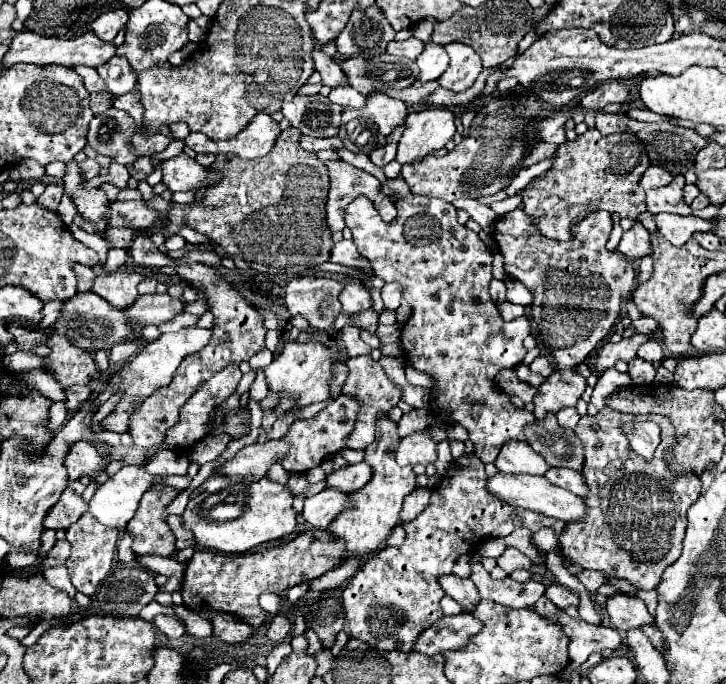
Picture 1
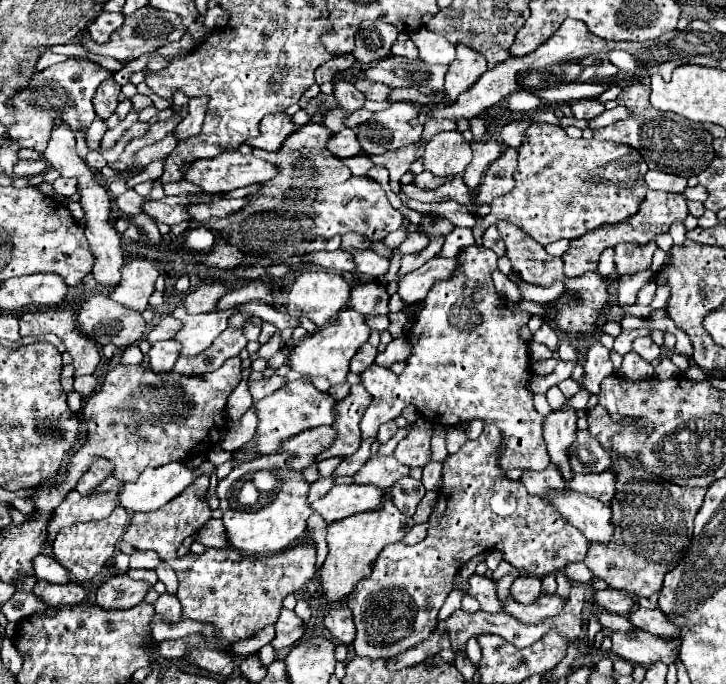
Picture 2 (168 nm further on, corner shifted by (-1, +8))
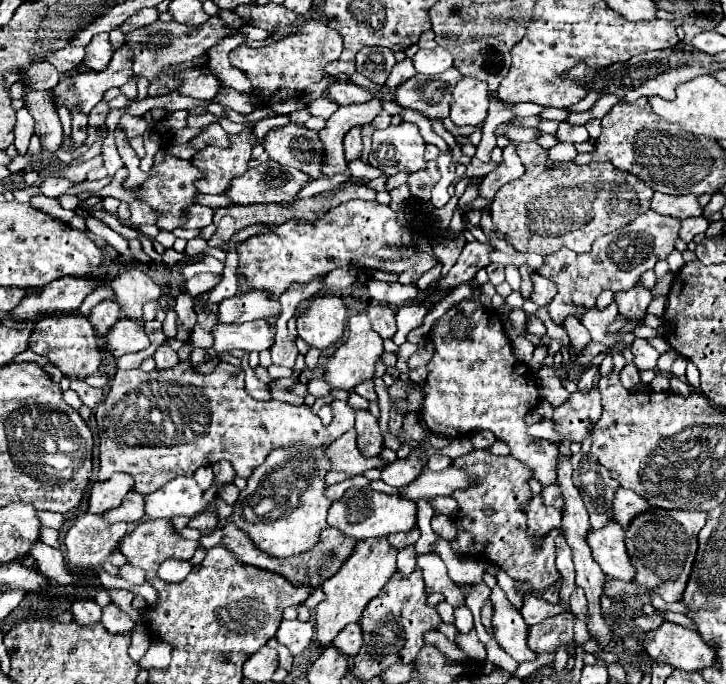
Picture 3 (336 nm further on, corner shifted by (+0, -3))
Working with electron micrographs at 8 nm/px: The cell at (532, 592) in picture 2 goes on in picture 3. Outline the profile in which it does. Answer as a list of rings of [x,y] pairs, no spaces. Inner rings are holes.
[[[537,594],[525,596],[525,618],[527,618],[529,626],[535,626],[545,618],[551,618],[551,616],[557,616],[563,612],[571,612],[571,608],[563,606],[563,604],[549,604],[543,598],[539,598]]]

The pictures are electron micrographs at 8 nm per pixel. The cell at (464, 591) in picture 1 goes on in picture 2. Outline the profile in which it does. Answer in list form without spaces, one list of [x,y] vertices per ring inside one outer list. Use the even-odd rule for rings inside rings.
[[[472,575],[468,579],[468,595],[472,595],[478,603],[482,611],[488,613],[498,613],[502,609],[502,605],[498,605],[498,597],[496,597],[496,583],[484,575]]]

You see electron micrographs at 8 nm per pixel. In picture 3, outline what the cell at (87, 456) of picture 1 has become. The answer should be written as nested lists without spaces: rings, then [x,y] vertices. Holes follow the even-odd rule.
[[[113,474],[105,482],[97,482],[91,488],[89,496],[89,512],[101,514],[111,508],[117,508],[127,492],[133,490],[133,478],[129,474]]]

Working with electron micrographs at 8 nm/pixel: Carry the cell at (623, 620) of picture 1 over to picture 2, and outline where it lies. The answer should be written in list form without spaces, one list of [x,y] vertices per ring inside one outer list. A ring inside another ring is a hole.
[[[636,609],[630,611],[628,619],[642,631],[648,631],[652,635],[666,635],[666,637],[678,637],[678,629],[666,619],[666,615],[660,609]]]

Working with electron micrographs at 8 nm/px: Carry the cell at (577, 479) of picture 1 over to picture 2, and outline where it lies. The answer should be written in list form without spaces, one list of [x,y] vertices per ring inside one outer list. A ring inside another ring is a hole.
[[[604,471],[604,473],[574,473],[572,479],[568,481],[568,487],[580,493],[586,493],[604,505],[608,505],[610,497],[614,495],[614,473]]]

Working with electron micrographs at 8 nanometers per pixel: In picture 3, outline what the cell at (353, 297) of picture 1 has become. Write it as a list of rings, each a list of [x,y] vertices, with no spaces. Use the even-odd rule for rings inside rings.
[[[373,302],[373,304],[369,304],[367,314],[369,314],[369,320],[371,320],[371,324],[373,324],[373,330],[377,330],[377,334],[379,334],[383,340],[395,336],[395,332],[397,332],[395,310],[385,308],[385,304]]]

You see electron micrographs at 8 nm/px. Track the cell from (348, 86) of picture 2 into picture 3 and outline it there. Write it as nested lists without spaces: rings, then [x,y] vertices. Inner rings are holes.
[[[361,126],[351,128],[345,136],[345,162],[353,162],[361,158],[363,144],[361,144]]]

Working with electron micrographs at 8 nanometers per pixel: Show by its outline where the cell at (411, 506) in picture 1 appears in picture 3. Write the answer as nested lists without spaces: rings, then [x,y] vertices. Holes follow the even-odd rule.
[[[413,546],[403,548],[403,550],[397,554],[397,568],[399,568],[399,572],[403,574],[403,578],[407,578],[411,572],[415,572],[417,562],[415,562],[415,548],[413,548]]]

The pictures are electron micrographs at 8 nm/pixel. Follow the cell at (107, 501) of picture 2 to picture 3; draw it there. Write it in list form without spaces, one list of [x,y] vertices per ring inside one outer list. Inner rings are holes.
[[[131,490],[119,508],[113,508],[103,514],[105,520],[109,520],[109,522],[139,522],[145,516],[145,510],[143,510],[145,500],[143,498],[145,498],[143,494]]]

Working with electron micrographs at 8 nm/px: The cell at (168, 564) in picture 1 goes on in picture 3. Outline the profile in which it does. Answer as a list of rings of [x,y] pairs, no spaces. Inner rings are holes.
[[[125,564],[119,568],[119,578],[131,582],[131,584],[145,584],[145,572],[137,566],[131,566],[131,564]]]

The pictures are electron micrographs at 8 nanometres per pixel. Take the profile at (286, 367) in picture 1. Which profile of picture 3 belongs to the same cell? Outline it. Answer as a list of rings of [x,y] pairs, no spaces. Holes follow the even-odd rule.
[[[365,312],[351,316],[349,320],[349,334],[347,334],[347,342],[343,342],[337,352],[327,360],[327,370],[323,374],[323,378],[333,386],[333,388],[341,388],[341,390],[353,390],[357,384],[371,380],[375,374],[375,364],[377,360],[383,356],[383,340],[381,336],[371,328],[371,322],[367,318]]]

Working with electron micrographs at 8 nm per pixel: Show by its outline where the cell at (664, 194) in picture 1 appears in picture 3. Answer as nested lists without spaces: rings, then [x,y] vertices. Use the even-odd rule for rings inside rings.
[[[649,210],[637,216],[631,224],[617,232],[599,236],[589,254],[575,254],[569,248],[561,248],[551,256],[545,256],[545,264],[535,270],[535,274],[545,276],[557,284],[557,294],[549,304],[549,316],[557,326],[563,326],[567,316],[581,320],[581,308],[595,308],[597,296],[605,290],[625,292],[635,286],[639,276],[655,266],[655,262],[665,260],[677,240],[681,220],[671,220],[669,216],[657,216]]]

